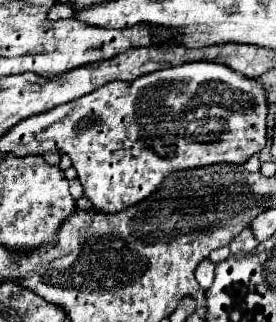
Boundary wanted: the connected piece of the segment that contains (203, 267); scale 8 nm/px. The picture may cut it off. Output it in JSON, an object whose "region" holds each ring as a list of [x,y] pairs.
{"region":[[[204,259],[202,263],[198,263],[198,267],[196,267],[194,273],[196,273],[196,281],[204,289],[208,289],[212,285],[212,281],[214,281],[214,263],[210,259]]]}

